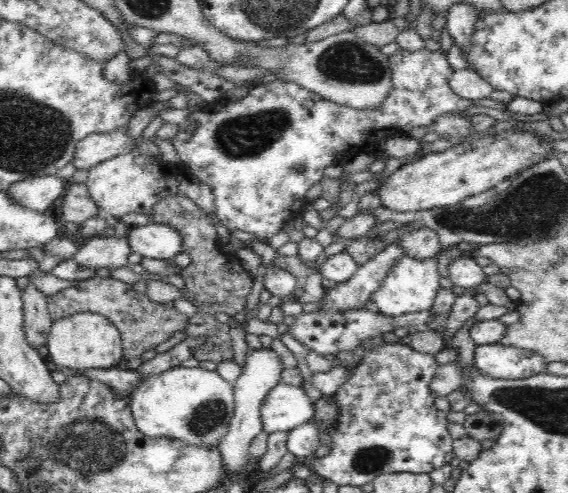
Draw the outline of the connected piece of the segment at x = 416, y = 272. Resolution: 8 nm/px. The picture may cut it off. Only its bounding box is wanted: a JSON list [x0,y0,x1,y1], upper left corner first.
[371,255,440,316]

